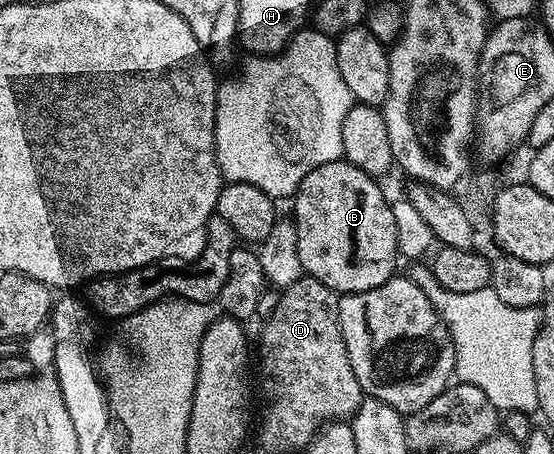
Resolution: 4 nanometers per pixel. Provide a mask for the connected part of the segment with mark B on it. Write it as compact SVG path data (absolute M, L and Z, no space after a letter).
M339 160L320 164L320 168L312 168L312 172L308 172L308 176L304 176L298 185L297 194L293 195L292 221L296 228L296 248L303 271L339 295L368 292L395 277L394 265L400 262L396 244L396 216L391 199L382 195L378 185L375 179L369 178L360 168L348 161Z

